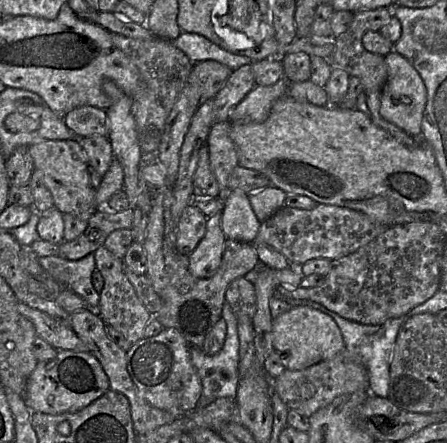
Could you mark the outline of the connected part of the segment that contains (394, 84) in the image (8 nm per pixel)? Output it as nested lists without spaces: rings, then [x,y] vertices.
[[[391,51],[385,56],[385,62],[388,76],[381,90],[380,113],[385,120],[404,130],[407,134],[421,138],[421,123],[427,103],[424,81],[412,62],[395,51]]]

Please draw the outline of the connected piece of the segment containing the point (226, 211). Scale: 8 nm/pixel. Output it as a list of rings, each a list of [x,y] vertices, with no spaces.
[[[230,190],[224,199],[221,228],[227,239],[252,243],[261,222],[256,217],[248,194],[242,190]]]

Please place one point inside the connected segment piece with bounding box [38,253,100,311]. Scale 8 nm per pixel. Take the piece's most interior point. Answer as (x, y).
(75, 275)

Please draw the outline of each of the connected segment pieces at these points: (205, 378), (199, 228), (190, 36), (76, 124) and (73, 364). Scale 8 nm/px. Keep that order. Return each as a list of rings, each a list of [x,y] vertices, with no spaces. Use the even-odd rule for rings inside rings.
[[[227,302],[222,308],[222,319],[227,325],[227,333],[223,348],[215,355],[207,355],[202,348],[189,346],[192,364],[201,380],[202,392],[199,407],[205,407],[218,398],[236,399],[239,376],[239,336],[237,318]]]
[[[189,204],[183,211],[175,230],[175,249],[187,259],[206,232],[207,216]]]
[[[181,32],[173,44],[184,52],[192,63],[214,60],[234,71],[252,62],[250,58],[227,51],[196,33]]]
[[[80,106],[69,111],[70,127],[75,137],[107,136],[106,110],[95,106]]]
[[[57,350],[53,360],[38,362],[28,378],[24,398],[31,411],[45,414],[73,413],[103,396],[109,387],[106,373],[91,352]]]

